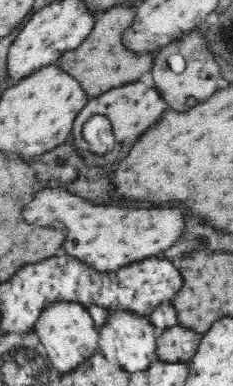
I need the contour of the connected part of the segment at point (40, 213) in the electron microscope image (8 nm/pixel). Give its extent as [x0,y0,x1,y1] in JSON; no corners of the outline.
[23,188,185,272]

